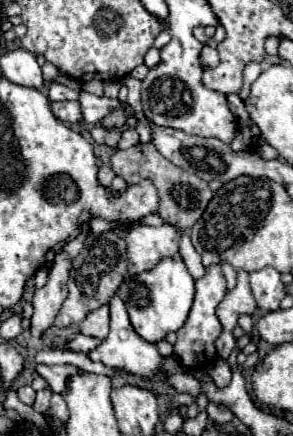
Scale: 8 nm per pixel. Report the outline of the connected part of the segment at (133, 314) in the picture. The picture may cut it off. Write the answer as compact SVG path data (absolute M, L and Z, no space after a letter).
M162 259L150 271L126 275L118 293L124 299L134 331L148 343L158 343L168 333L178 331L184 325L194 299L194 279L190 277L182 259Z

